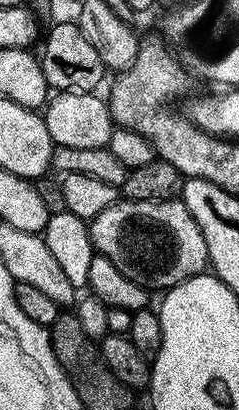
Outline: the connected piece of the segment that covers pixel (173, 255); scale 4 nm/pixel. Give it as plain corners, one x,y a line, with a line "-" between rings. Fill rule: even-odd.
123,199
109,205
109,209
101,209
101,213
90,220
89,226
96,252
113,261
125,277
148,289
170,289
184,279
208,270
205,237
201,237
197,221
193,221
182,201
150,203

